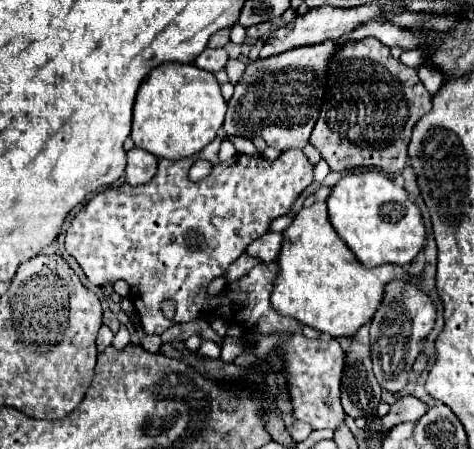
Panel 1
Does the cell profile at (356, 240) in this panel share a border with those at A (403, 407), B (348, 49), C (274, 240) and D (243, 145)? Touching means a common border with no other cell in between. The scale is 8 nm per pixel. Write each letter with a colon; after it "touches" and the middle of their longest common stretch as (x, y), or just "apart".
A: apart
B: touches (384, 173)
C: apart
D: apart

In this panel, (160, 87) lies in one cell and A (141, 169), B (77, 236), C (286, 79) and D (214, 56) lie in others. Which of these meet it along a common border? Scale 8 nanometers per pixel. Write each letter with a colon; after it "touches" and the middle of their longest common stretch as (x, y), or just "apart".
A: touches (147, 151)
B: touches (189, 156)
C: touches (225, 114)
D: touches (204, 69)

